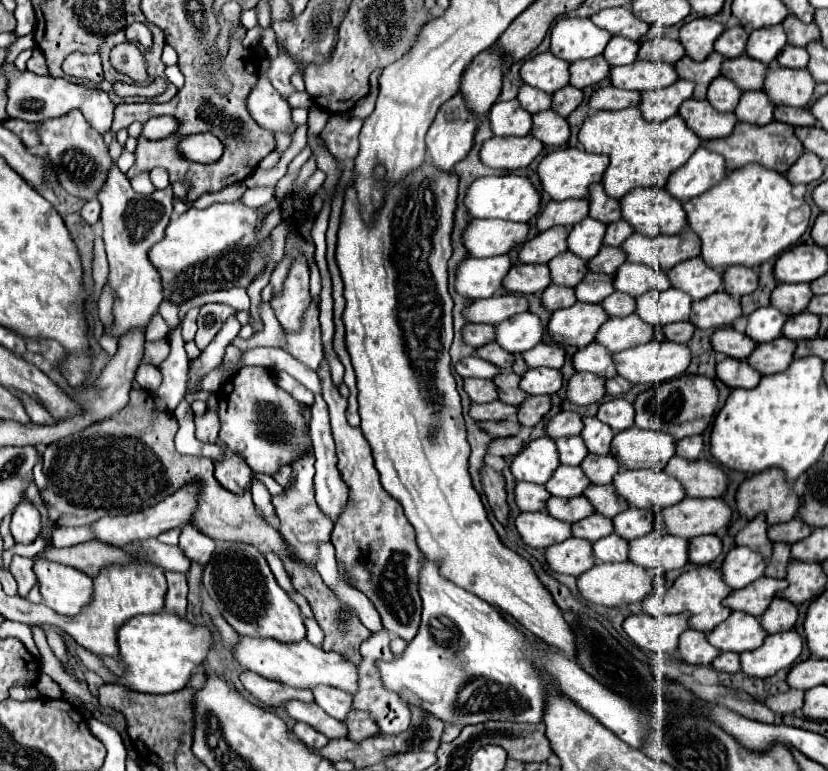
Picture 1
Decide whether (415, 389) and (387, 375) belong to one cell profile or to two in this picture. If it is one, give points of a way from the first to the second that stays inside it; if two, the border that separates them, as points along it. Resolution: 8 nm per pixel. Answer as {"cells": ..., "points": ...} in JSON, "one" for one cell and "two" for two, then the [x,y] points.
{"cells":"one","points":[[401,384]]}

